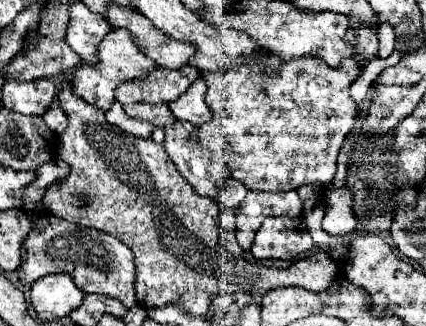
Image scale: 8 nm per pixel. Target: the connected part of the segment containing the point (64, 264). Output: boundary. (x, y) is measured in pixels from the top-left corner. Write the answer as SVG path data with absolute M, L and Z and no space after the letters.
M45 213L37 219L35 229L29 233L27 241L27 257L21 269L17 271L19 281L33 283L49 273L69 273L73 275L77 287L81 287L85 293L103 293L109 297L117 297L127 307L135 307L135 255L133 251L115 239L113 235L107 235L97 229L81 229L77 225L65 223L65 219L57 219L55 215Z

